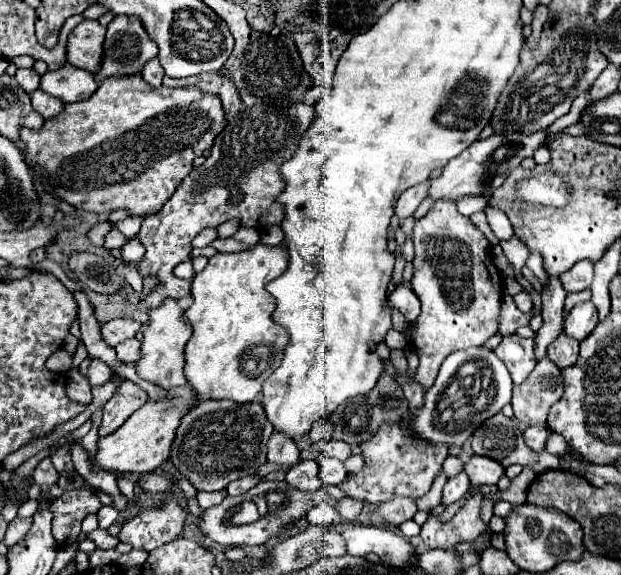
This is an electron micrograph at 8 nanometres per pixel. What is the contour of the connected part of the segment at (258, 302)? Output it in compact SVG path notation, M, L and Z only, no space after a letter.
M258 243L238 253L216 253L194 277L194 303L186 311L192 337L186 345L184 373L200 397L248 403L280 365L290 335L272 319L276 299L266 291L266 283L280 277L284 267L284 245Z

